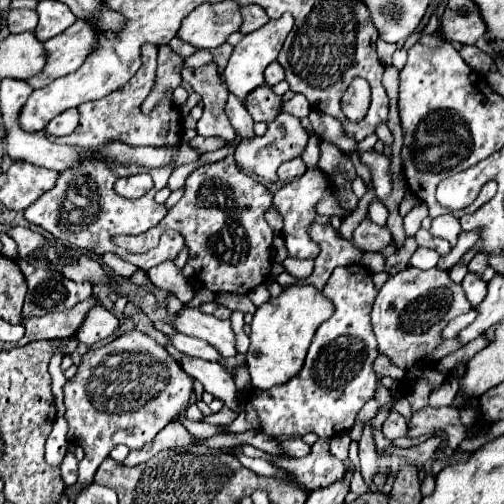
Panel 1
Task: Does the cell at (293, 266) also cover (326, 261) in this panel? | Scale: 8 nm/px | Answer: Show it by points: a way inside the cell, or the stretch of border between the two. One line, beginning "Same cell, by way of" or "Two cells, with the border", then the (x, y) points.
Two cells, with the border (304, 282), (314, 272), (315, 260)

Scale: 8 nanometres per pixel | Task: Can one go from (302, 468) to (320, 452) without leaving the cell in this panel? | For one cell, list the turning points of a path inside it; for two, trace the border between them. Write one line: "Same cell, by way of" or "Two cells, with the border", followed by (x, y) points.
Same cell, by way of (310, 460)

